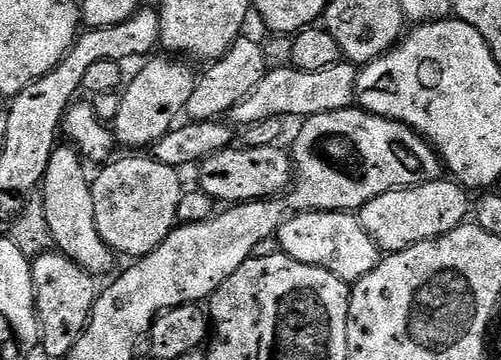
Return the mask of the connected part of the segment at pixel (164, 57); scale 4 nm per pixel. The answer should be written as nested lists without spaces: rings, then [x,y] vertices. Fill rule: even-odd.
[[[168,54],[153,55],[143,64],[144,69],[133,80],[131,77],[127,81],[114,121],[117,145],[121,149],[128,148],[124,150],[144,150],[147,144],[148,147],[155,146],[167,132],[177,127],[178,121],[185,115],[184,107],[186,102],[190,102],[198,79],[198,72],[191,68],[191,63]]]

